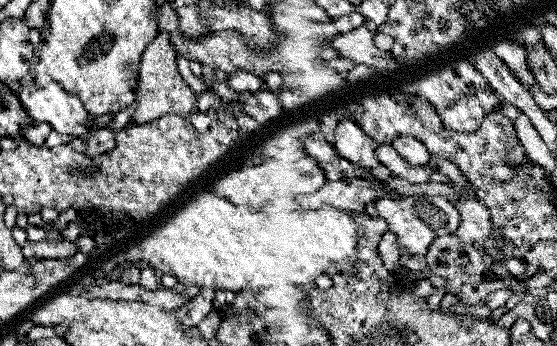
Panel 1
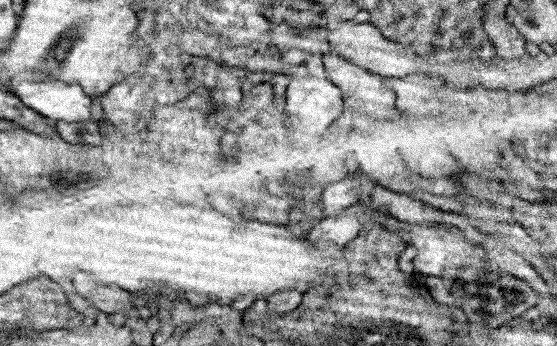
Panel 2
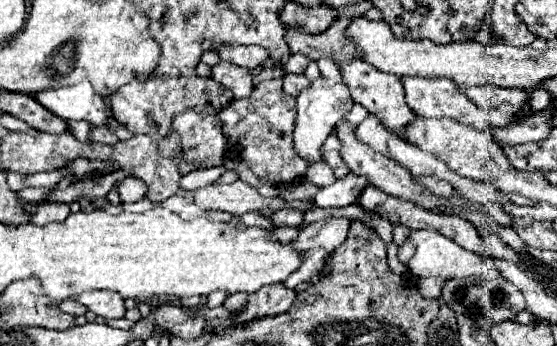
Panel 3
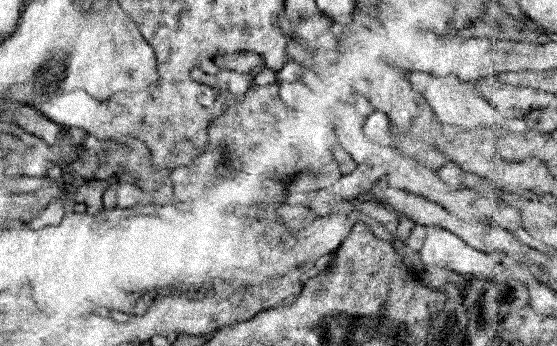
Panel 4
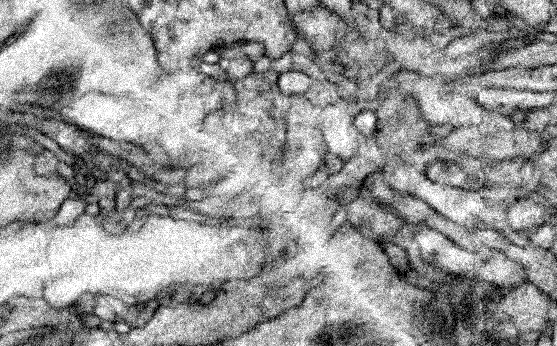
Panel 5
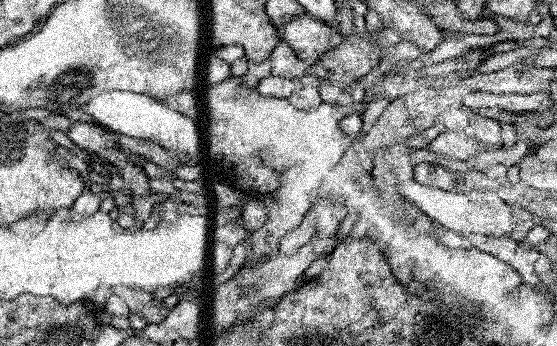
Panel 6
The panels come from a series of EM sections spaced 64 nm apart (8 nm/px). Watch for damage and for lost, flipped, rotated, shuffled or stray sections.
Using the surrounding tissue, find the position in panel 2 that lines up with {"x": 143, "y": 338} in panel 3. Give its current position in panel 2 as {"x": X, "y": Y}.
{"x": 152, "y": 336}

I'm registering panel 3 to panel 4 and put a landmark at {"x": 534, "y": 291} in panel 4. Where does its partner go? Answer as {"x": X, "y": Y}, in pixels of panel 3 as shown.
{"x": 528, "y": 296}

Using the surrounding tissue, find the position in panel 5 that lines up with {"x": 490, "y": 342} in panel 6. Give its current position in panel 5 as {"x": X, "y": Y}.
{"x": 483, "y": 331}

